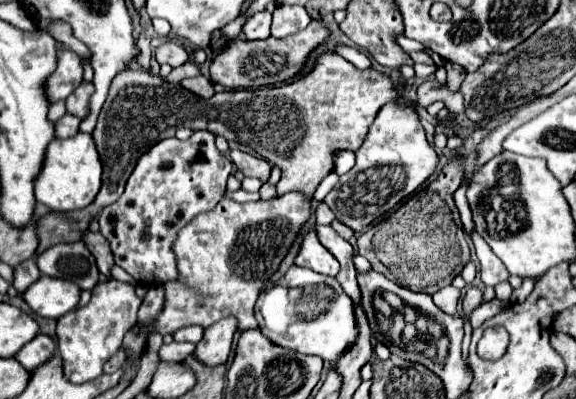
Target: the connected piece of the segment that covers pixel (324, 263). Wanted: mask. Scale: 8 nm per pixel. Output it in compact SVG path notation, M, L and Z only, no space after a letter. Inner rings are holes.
M309 231L307 237L303 239L303 245L295 259L295 265L307 267L315 273L329 275L329 277L335 277L339 273L339 261L319 243L315 231Z

